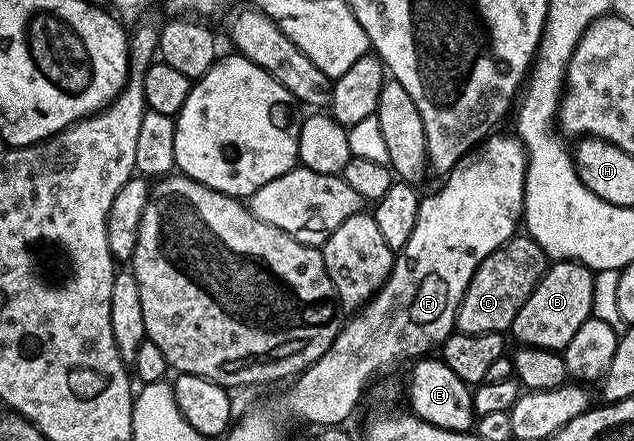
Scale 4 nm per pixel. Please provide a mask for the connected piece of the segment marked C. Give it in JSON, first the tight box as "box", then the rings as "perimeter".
{"box":[456,236,550,334],"perimeter":[[[513,236],[493,254],[486,256],[486,260],[482,260],[474,272],[456,313],[456,330],[462,334],[498,334],[507,331],[518,308],[526,304],[530,292],[534,292],[549,265],[550,259],[532,238]]]}

